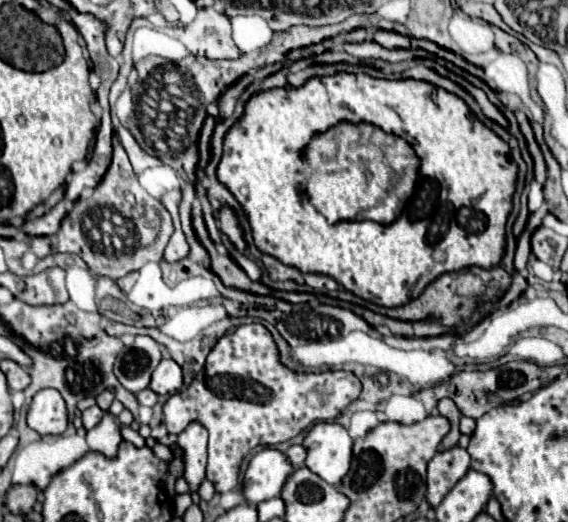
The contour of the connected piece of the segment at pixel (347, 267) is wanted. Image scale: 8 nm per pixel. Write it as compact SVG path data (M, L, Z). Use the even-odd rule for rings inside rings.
M339 72L335 76L311 78L301 88L275 88L275 90L267 90L267 92L251 96L251 100L245 104L243 118L231 126L231 130L227 132L227 136L223 140L223 158L221 158L219 166L217 166L217 178L231 190L231 194L243 206L243 210L245 210L245 214L249 218L251 230L253 230L253 240L255 240L257 248L263 254L269 254L269 256L277 258L279 262L283 262L287 266L293 266L293 268L297 268L301 272L317 272L317 274L333 276L345 290L353 292L355 296L359 296L359 298L363 298L367 302L375 302L375 304L381 302L385 308L395 308L395 306L403 306L409 300L417 298L429 282L433 282L435 278L439 278L445 272L455 272L455 270L471 268L471 266L479 266L479 268L487 268L487 270L499 266L499 262L503 260L503 254L505 254L505 224L507 224L507 218L509 218L511 208L513 208L511 200L513 200L513 194L515 194L517 164L509 156L509 146L495 132L491 132L481 120L477 120L477 116L469 110L469 106L459 96L455 96L455 94L443 90L443 88L437 88L437 86L433 86L429 82L419 82L419 80L377 80L377 78L371 78L371 76L365 76L365 74ZM339 122L353 122L353 124L367 122L367 124L379 126L385 132L401 136L403 140L407 140L413 146L413 150L415 150L415 154L419 158L419 172L417 172L415 186L423 186L423 188L415 188L411 200L405 206L405 210L391 224L379 224L379 222L371 222L371 220L361 220L361 222L341 220L341 222L329 224L327 218L323 214L317 214L317 208L309 202L309 196L305 194L305 182L309 178L309 166L305 162L303 148L311 142L311 138L315 134L323 134L325 130L331 130ZM435 248L445 250L445 254L447 254L445 262L435 262L431 258Z

